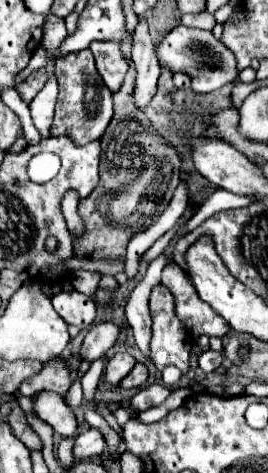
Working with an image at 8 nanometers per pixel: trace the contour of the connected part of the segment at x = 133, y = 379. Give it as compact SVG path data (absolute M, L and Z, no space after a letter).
M136 364L130 374L120 382L120 388L138 388L146 382L148 378L148 368L144 364Z

